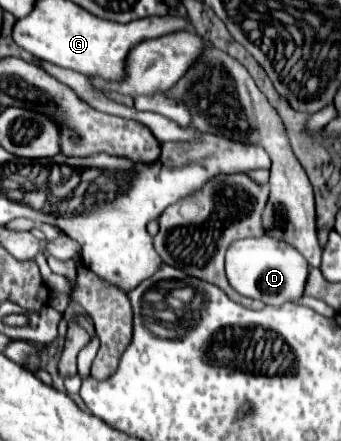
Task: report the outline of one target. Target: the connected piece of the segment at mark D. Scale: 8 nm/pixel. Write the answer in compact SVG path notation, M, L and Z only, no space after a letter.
M268 234L260 238L236 240L226 252L226 278L230 286L248 296L266 302L268 306L282 306L284 302L296 300L304 294L304 284L308 278L308 262L298 254L288 242L272 238Z

